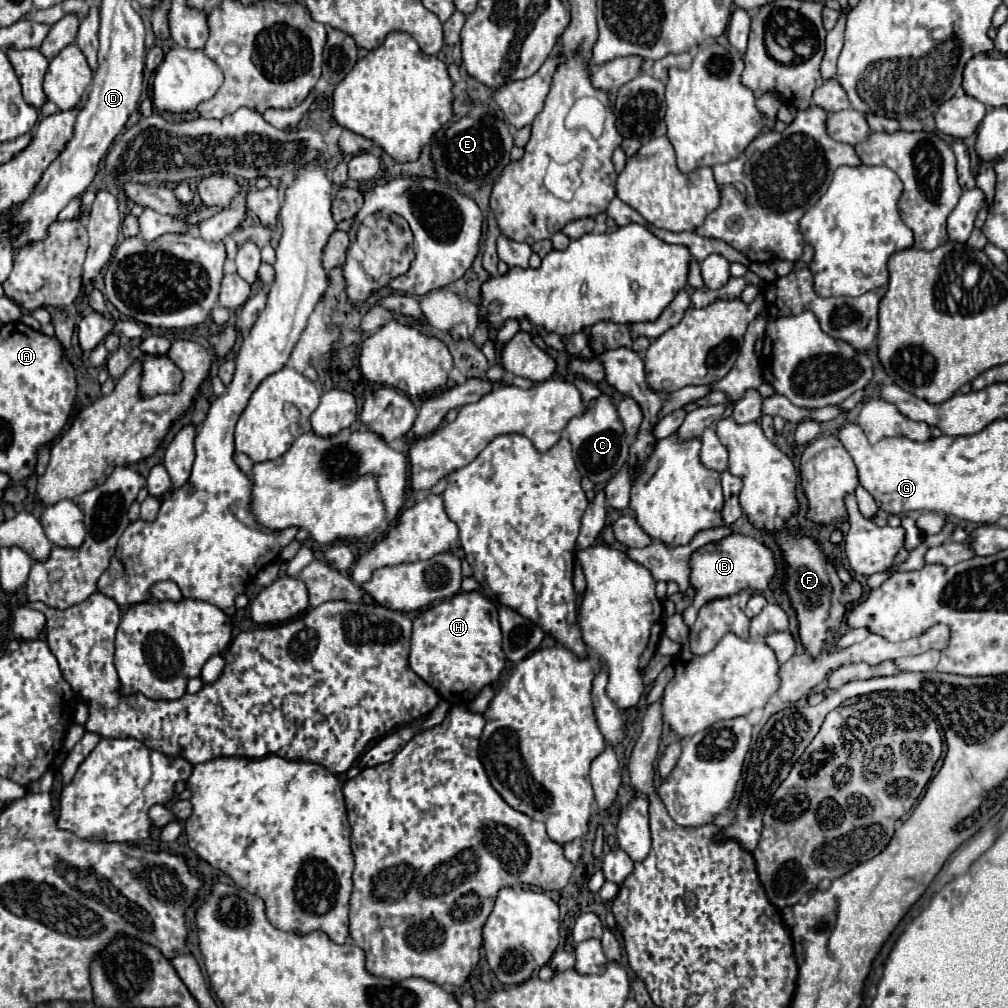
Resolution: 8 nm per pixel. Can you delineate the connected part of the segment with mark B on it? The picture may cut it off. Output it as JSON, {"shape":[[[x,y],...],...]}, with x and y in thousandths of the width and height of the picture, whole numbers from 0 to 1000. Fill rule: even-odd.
{"shape":[[[725,530],[723,534],[719,534],[719,538],[697,542],[686,554],[686,581],[691,585],[691,589],[689,589],[688,601],[678,609],[682,621],[688,619],[688,615],[684,615],[684,613],[688,613],[689,607],[699,597],[705,597],[707,593],[727,591],[741,583],[745,583],[747,587],[759,587],[763,583],[769,567],[771,567],[771,556],[769,556],[767,546],[761,544],[757,538],[751,538],[745,532]]]}

